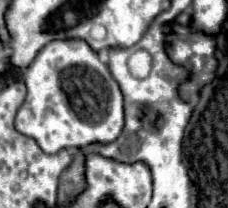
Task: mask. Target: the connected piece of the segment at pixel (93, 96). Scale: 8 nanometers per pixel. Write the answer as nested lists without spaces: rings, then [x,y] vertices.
[[[50,41],[24,71],[24,77],[28,95],[18,109],[16,129],[32,137],[44,153],[84,147],[94,141],[110,143],[120,135],[124,127],[122,91],[86,41]]]

